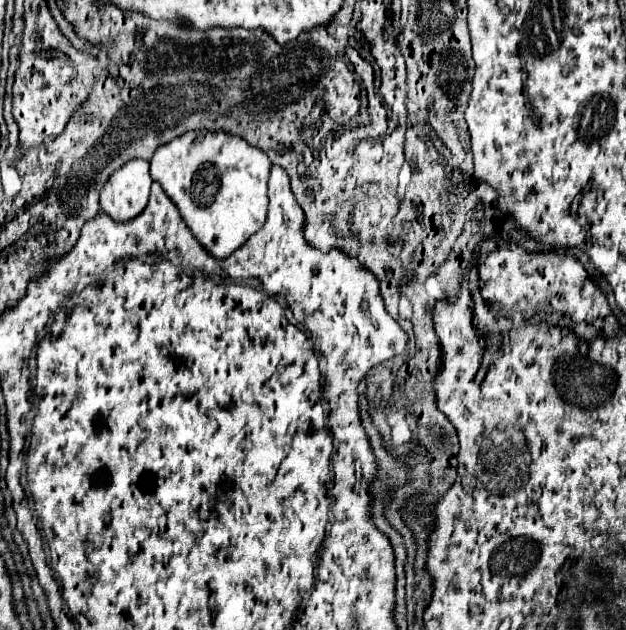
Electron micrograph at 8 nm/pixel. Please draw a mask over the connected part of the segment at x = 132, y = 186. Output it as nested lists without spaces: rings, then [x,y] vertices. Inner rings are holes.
[[[131,159],[121,165],[101,189],[101,209],[117,221],[129,221],[137,217],[147,201],[151,189],[149,161]]]

